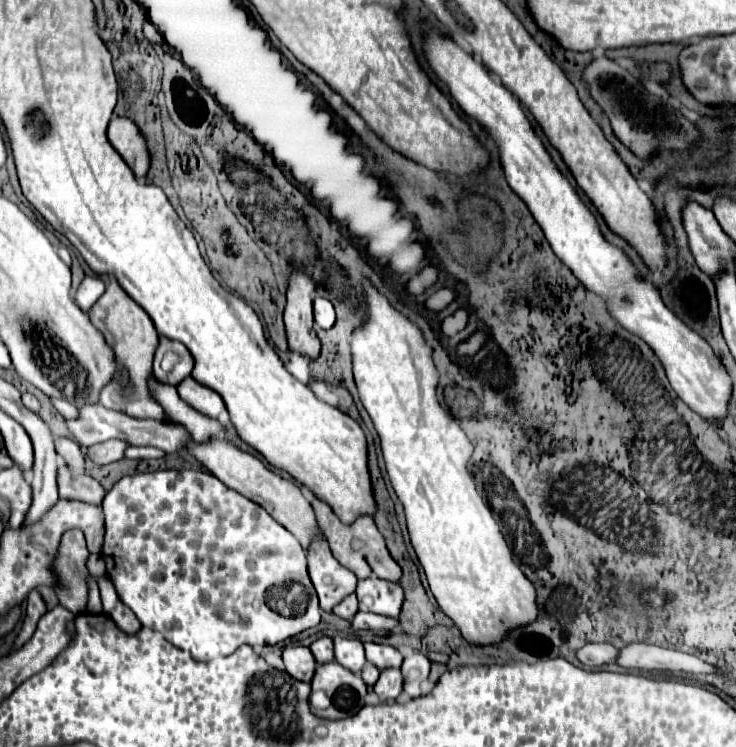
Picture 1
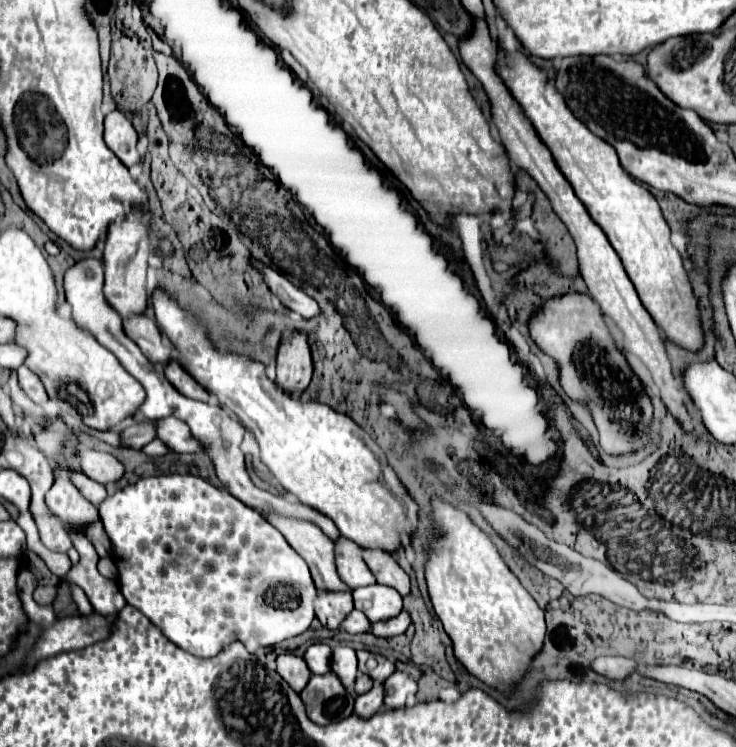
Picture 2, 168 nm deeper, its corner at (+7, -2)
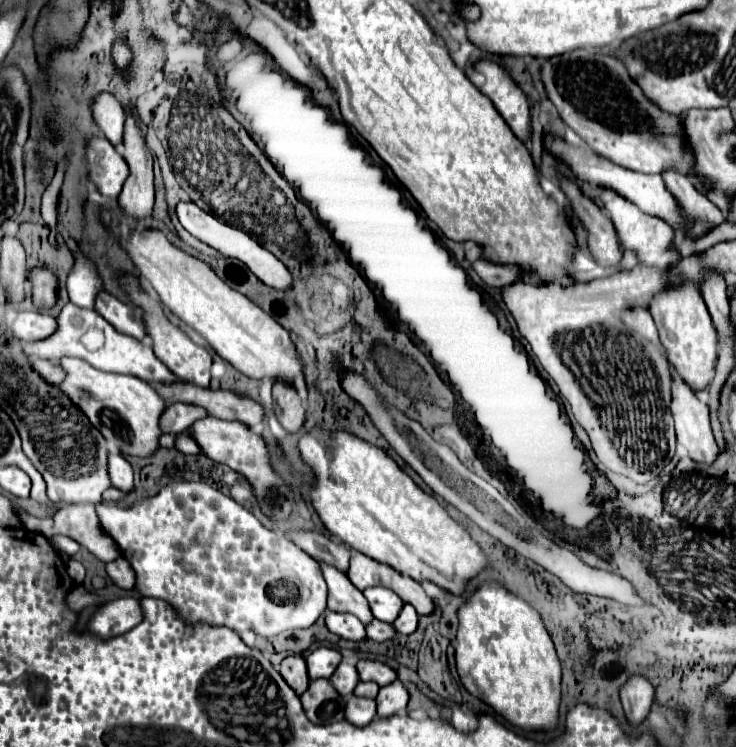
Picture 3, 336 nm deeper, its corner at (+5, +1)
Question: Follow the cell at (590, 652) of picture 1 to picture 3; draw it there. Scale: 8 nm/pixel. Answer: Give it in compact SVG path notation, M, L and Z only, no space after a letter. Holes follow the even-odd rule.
M636 675L620 689L620 699L628 723L640 725L648 717L650 707L654 703L654 689L648 679Z

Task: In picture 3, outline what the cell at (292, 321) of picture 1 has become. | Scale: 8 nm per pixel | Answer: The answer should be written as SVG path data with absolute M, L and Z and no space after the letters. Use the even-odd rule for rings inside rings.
M284 383L272 387L272 411L288 433L298 433L304 425L304 407L298 391Z

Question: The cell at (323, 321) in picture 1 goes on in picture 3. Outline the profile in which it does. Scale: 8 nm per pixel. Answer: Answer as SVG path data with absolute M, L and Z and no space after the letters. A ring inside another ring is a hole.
M180 201L180 203L176 203L176 217L178 217L180 225L182 225L188 233L192 233L196 239L200 239L202 243L210 245L212 249L220 251L222 255L240 259L240 261L246 263L248 269L250 269L260 281L264 281L266 285L270 285L270 287L274 287L274 289L286 289L286 285L292 285L292 277L290 277L288 269L284 267L284 263L278 261L268 249L264 249L254 237L250 237L250 235L244 233L242 229L222 223L222 221L216 219L212 213L202 211L202 209L200 209L196 203L192 203L192 201Z

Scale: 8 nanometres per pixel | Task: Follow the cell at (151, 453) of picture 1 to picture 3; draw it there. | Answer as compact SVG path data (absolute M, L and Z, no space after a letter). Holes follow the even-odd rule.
M180 435L180 437L178 437L176 449L182 451L182 453L186 453L186 455L198 455L198 453L202 453L200 445L198 445L192 437L186 437L186 435Z

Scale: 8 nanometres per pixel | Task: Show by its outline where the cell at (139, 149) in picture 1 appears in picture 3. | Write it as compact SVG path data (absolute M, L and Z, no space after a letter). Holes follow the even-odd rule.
M98 93L90 109L94 121L104 131L108 141L112 145L118 145L122 141L122 131L124 131L124 117L126 117L124 105L112 93Z

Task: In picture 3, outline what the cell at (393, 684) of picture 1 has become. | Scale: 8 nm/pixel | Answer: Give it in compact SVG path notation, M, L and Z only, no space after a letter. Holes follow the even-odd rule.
M348 697L346 709L344 709L344 717L346 721L350 721L352 725L368 725L374 717L376 717L376 701L374 699L364 699L364 697Z

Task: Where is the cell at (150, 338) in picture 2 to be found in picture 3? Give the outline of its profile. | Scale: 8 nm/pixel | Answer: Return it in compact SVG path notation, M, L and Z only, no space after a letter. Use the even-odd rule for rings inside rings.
M106 291L104 295L96 295L96 313L100 313L108 323L112 323L120 333L132 335L136 339L144 339L146 335L140 313Z

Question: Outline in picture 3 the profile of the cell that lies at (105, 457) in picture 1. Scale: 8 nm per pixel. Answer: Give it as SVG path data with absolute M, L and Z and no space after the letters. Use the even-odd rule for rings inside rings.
M188 403L170 405L160 417L160 427L164 433L182 433L196 419L204 419L204 407L188 407Z

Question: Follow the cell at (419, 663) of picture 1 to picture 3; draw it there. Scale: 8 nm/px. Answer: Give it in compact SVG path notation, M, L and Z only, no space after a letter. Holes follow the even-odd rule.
M394 681L380 689L380 693L376 697L376 707L378 707L376 717L388 719L388 715L404 713L406 705L408 705L408 691L404 689L404 685L400 681Z

